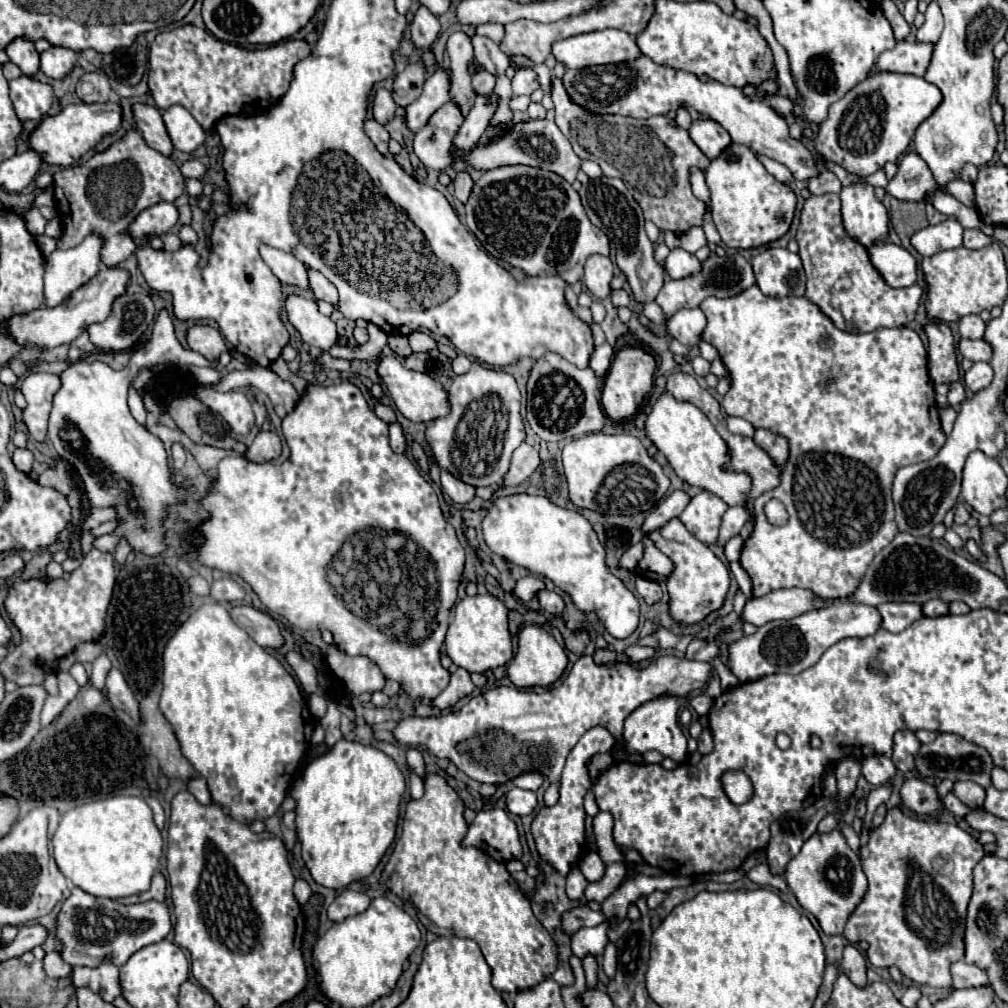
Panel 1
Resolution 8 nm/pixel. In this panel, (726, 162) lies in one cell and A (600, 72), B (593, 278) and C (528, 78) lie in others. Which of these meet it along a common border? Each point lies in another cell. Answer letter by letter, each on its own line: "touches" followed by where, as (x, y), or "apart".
A: touches (748, 145)
B: apart
C: apart

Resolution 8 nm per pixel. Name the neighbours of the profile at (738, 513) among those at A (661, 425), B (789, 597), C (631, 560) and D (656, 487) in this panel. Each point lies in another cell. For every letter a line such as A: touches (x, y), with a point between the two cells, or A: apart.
A: touches (738, 504)
B: apart
C: apart
D: apart

